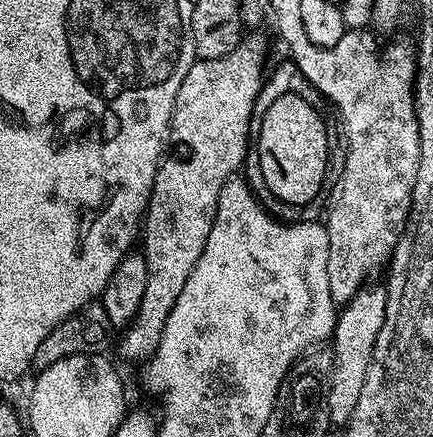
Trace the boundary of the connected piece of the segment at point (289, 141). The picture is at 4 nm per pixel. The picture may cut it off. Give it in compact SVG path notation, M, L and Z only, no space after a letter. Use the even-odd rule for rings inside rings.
M286 60L283 66L274 70L274 75L267 77L262 83L258 98L262 101L262 118L266 118L266 126L262 126L262 170L266 170L266 182L274 186L274 194L286 202L286 210L282 210L283 221L311 221L323 202L318 198L310 198L314 190L318 190L318 182L322 182L322 158L326 158L326 138L322 138L322 122L314 118L314 102L300 98L298 93L307 89L306 77L298 71L293 61Z

